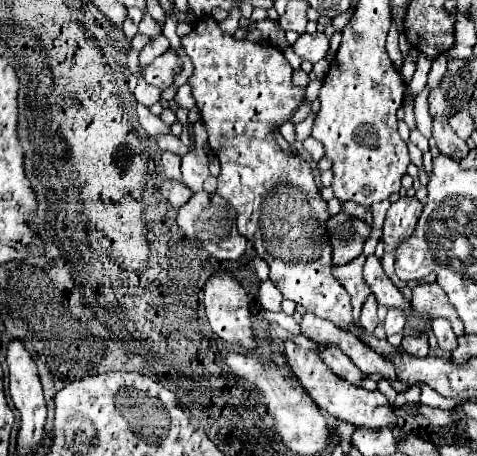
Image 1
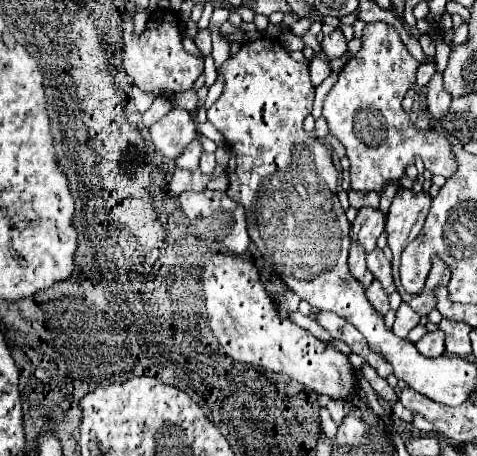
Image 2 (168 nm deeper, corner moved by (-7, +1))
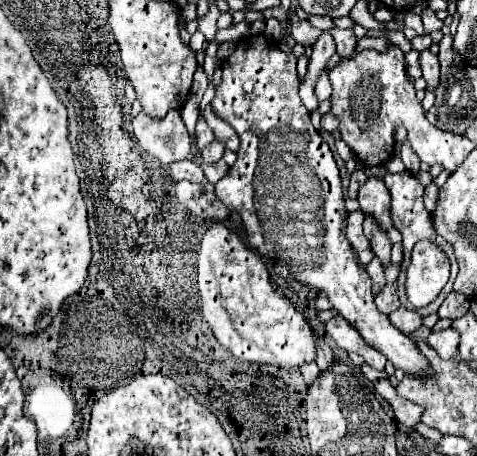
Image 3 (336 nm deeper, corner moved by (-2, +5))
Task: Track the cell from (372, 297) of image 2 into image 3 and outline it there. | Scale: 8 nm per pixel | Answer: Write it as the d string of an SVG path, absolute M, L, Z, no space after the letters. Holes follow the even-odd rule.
M373 257L373 261L371 261L371 263L369 263L365 269L367 269L367 273L369 273L371 281L373 281L373 295L377 295L377 293L381 291L381 287L385 285L383 265L381 265L381 261L379 261L377 257Z

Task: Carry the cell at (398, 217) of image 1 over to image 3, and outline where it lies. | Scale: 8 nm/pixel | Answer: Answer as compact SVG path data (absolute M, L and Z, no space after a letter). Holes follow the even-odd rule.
M403 171L403 173L385 173L383 175L383 181L385 181L385 185L387 185L387 189L389 189L389 193L391 193L391 217L393 217L393 223L395 223L395 227L401 231L401 235L403 235L403 249L405 249L405 259L403 259L403 263L401 263L401 275L399 275L399 301L407 307L407 309L413 309L415 313L419 313L421 317L427 317L427 315L431 315L431 313L437 313L439 311L439 307L441 307L441 303L445 301L445 297L453 291L453 283L455 278L457 277L457 261L455 261L455 255L453 255L453 247L443 239L443 237L439 237L437 235L437 231L435 231L435 227L433 227L433 223L431 223L431 215L425 211L425 205L423 205L423 185L409 173L409 171ZM421 239L431 239L431 241L435 241L439 247L443 247L443 251L447 253L447 257L449 257L450 266L451 266L451 274L449 281L445 285L445 289L443 289L443 293L431 303L431 305L427 305L425 309L415 309L407 299L405 299L405 267L409 265L409 261L411 261L411 249L413 249L413 245L417 243L417 241L421 241Z

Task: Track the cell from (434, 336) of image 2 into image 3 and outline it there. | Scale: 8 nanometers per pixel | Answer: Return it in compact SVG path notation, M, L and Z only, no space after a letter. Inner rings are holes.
M453 327L443 331L433 331L427 343L439 353L439 357L453 357L459 349L459 333Z

